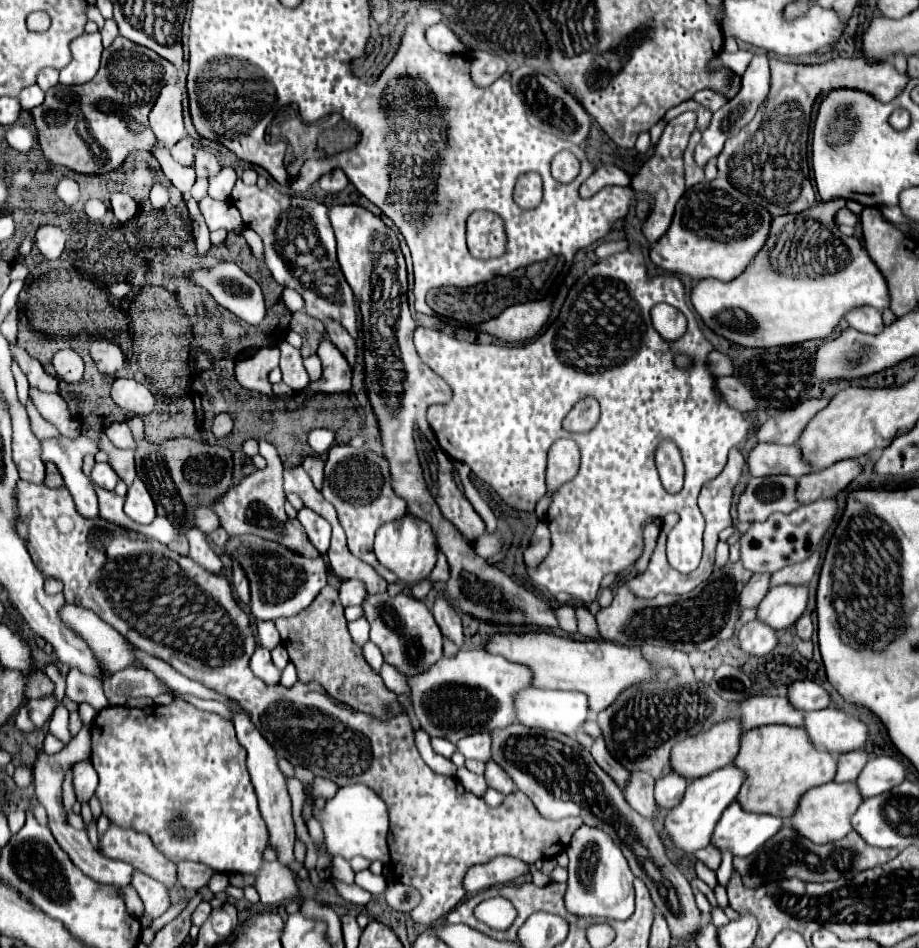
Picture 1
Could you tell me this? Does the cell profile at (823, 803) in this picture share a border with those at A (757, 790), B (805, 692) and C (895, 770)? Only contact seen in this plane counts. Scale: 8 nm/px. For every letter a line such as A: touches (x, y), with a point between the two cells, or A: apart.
A: touches (803, 794)
B: apart
C: touches (858, 790)

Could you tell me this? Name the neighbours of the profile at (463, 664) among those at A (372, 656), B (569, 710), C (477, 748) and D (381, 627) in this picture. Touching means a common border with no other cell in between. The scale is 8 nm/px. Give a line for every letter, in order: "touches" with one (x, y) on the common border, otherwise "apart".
A: apart
B: touches (513, 703)
C: touches (472, 734)
D: touches (425, 670)

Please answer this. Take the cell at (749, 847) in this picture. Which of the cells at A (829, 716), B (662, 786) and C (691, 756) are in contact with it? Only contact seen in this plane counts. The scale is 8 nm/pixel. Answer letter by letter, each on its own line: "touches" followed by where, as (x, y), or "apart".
A: apart
B: apart
C: apart

